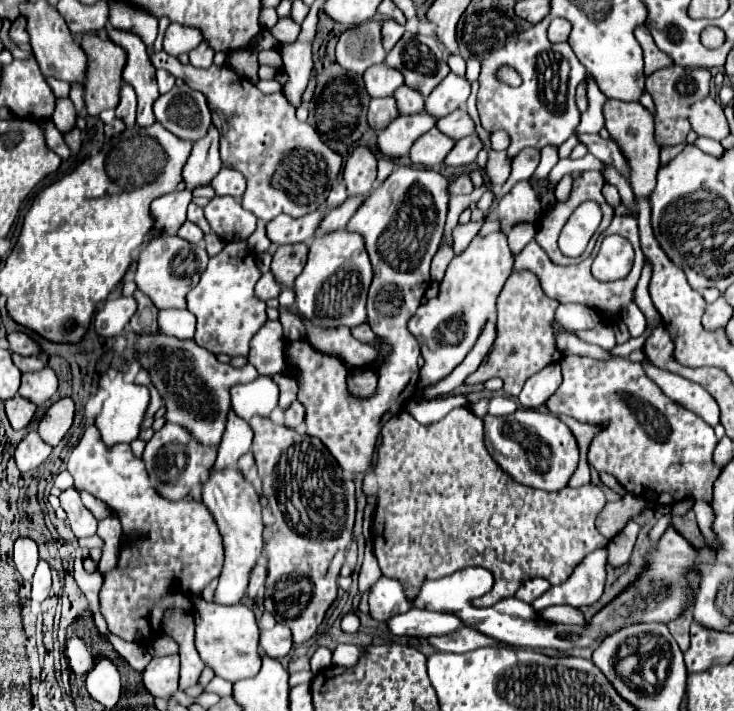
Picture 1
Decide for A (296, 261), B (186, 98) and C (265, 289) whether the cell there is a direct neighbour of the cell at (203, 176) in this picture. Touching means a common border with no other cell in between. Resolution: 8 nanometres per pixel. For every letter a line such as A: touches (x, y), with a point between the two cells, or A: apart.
A: apart
B: touches (205, 134)
C: apart

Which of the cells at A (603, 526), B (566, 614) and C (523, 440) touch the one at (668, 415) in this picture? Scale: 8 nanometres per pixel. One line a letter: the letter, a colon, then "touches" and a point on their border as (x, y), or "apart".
A: touches (637, 496)
B: apart
C: touches (549, 412)

